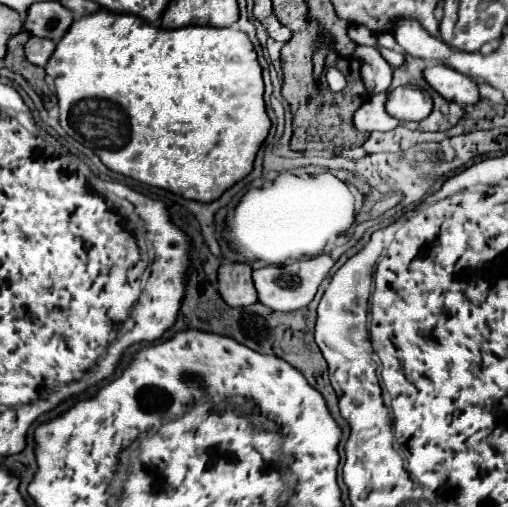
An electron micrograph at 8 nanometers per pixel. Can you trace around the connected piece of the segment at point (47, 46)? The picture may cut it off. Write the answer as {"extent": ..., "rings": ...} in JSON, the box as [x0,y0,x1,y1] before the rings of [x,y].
{"extent":[26,37,56,67],"rings":[[[30,37],[28,43],[26,43],[26,57],[38,65],[38,67],[44,67],[50,59],[50,55],[54,53],[54,47],[56,43],[50,41],[50,39],[38,39],[38,37]]]}

